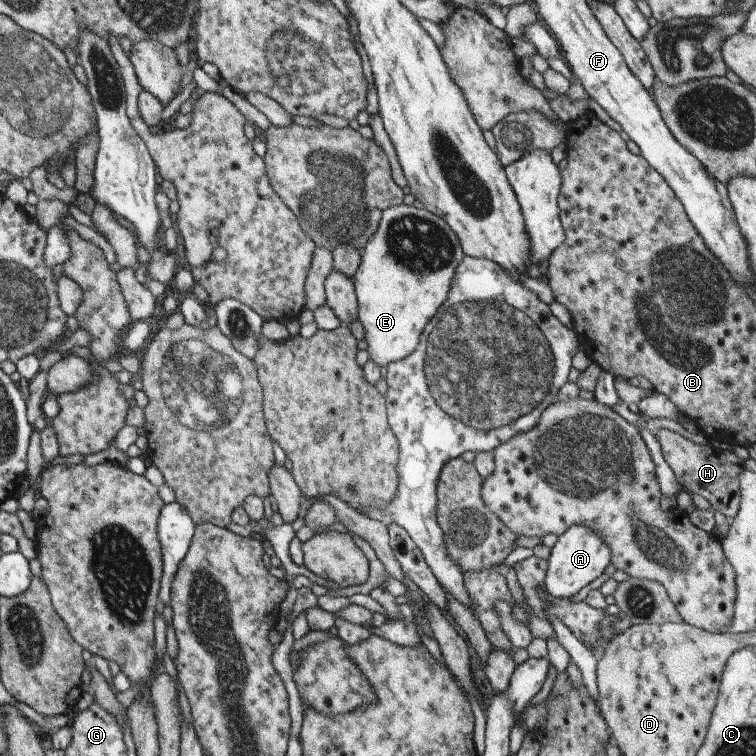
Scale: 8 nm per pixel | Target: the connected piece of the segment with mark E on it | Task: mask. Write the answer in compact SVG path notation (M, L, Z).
M404 203L381 213L375 234L361 252L359 268L352 278L358 304L357 320L364 328L369 361L381 368L409 356L418 347L424 328L446 301L454 272L465 255L456 234L440 216Z

